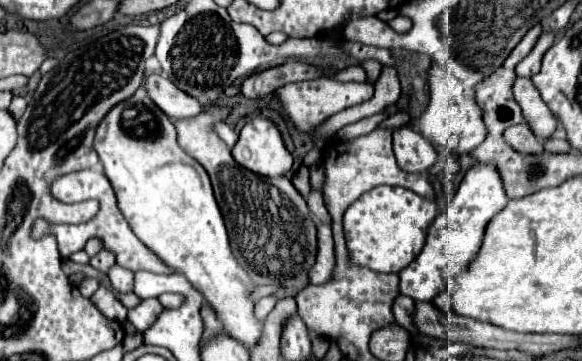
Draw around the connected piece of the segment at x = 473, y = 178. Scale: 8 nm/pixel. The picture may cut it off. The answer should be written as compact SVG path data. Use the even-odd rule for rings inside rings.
M474 165L464 181L460 183L454 199L450 201L446 213L436 215L432 225L428 227L426 245L420 251L418 259L414 259L400 275L400 293L412 297L414 301L428 301L432 303L440 293L454 289L454 279L458 273L464 273L466 267L478 257L482 247L484 229L490 219L500 213L508 203L508 197L502 189L502 181L498 171L490 165Z

